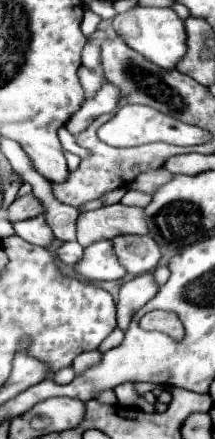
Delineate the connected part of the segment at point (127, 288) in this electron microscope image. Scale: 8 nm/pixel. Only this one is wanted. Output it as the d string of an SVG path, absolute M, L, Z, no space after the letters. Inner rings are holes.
M144 273L134 277L132 281L126 281L120 287L120 295L118 295L118 327L122 331L126 331L132 315L144 307L154 295L158 293L158 283L154 279L152 273Z

